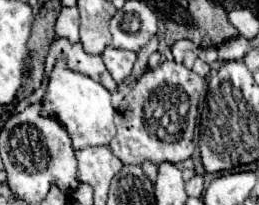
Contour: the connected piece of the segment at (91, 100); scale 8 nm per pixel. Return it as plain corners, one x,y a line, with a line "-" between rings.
57,63
47,93
43,97
43,113
55,115
67,129
73,139
73,149
87,149
89,145
109,145
115,137
115,109
111,105
111,93
97,81
89,79
87,75
69,71
65,63

